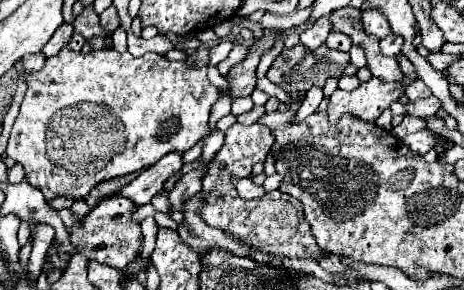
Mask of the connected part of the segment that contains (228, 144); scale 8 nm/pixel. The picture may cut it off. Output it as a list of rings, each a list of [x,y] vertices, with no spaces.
[[[233,124],[225,132],[225,142],[221,150],[215,154],[215,158],[209,162],[207,172],[201,178],[201,192],[205,192],[205,206],[201,210],[201,216],[207,224],[231,234],[233,238],[247,242],[249,248],[257,248],[263,254],[283,254],[287,258],[315,258],[323,254],[321,248],[315,246],[315,240],[311,236],[311,228],[305,224],[303,206],[299,200],[275,190],[265,194],[257,200],[243,200],[235,192],[235,186],[231,178],[235,175],[251,173],[256,163],[264,162],[269,154],[269,146],[273,146],[275,134],[263,126],[263,124]]]

